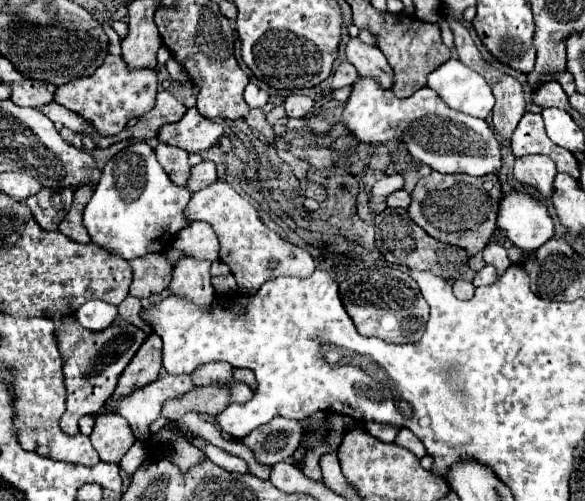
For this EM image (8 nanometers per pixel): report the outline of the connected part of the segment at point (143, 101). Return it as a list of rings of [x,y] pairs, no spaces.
[[[108,56],[104,64],[86,78],[72,80],[64,86],[58,86],[54,100],[68,108],[70,112],[82,116],[86,122],[92,124],[96,134],[100,136],[114,136],[124,130],[128,120],[140,118],[148,110],[152,110],[154,98],[158,94],[158,80],[156,70],[130,70],[122,56]]]

